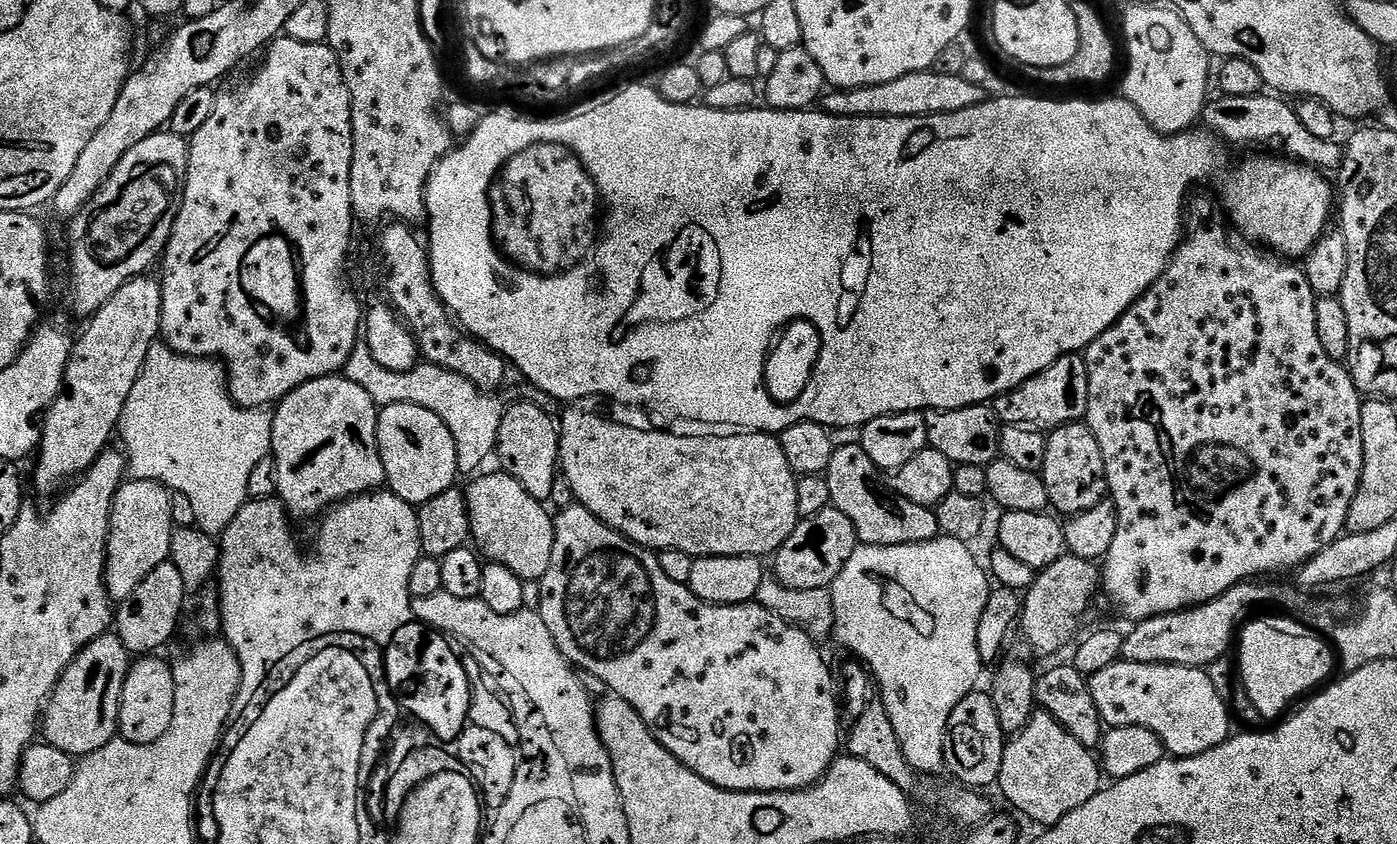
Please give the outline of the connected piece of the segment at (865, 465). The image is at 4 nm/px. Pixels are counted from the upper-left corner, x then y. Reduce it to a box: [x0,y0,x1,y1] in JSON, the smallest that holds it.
[826,444,941,546]

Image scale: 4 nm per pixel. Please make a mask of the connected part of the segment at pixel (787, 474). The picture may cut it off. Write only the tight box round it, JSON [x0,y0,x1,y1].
[559,413,801,558]

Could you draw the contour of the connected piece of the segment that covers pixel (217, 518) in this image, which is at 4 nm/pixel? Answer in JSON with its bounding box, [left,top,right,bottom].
[118,344,272,537]

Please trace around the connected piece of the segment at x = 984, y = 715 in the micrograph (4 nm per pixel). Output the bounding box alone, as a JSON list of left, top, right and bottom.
[944,690,1006,790]

